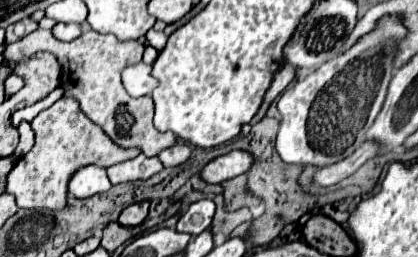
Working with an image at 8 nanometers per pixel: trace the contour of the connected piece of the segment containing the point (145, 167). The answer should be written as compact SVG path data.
M142 153L134 159L128 159L124 163L116 163L108 167L108 177L110 181L116 183L126 183L126 181L136 181L136 179L148 179L154 173L162 169L162 163L158 157L144 157Z

